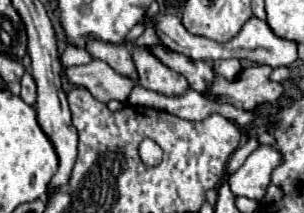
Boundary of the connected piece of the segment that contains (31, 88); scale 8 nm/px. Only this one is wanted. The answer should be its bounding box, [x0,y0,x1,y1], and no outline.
[20,73,36,105]

